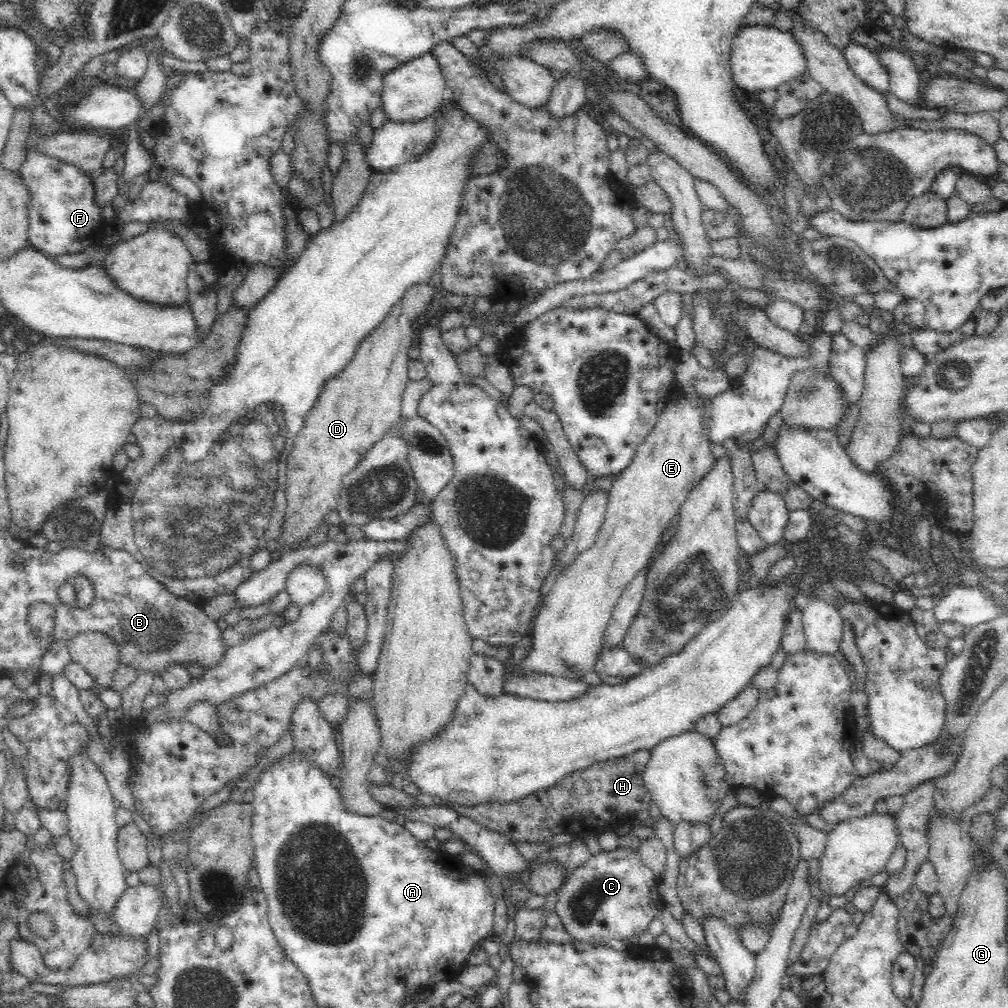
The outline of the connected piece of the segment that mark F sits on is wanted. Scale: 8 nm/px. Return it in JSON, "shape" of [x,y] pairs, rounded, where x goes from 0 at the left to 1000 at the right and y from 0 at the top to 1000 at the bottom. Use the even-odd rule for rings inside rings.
{"shape":[[[30,150],[17,169],[18,175],[28,187],[28,243],[54,256],[61,252],[75,252],[97,243],[103,235],[100,206],[95,203],[93,181],[90,175],[79,170],[75,163],[63,162],[38,150]]]}

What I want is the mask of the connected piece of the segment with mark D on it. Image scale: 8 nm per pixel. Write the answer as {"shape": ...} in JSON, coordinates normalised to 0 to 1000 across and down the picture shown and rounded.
{"shape":[[[413,281],[403,287],[398,297],[388,306],[385,313],[357,339],[345,363],[318,385],[313,403],[304,413],[302,423],[291,438],[290,448],[285,452],[283,486],[285,503],[280,528],[274,534],[273,545],[286,543],[286,547],[290,547],[298,544],[297,539],[305,536],[310,528],[321,520],[321,512],[333,506],[336,488],[341,482],[341,472],[349,468],[349,465],[355,464],[354,460],[361,449],[391,425],[391,419],[395,419],[398,414],[400,389],[406,380],[405,349],[413,333],[411,321],[421,313],[429,292],[431,292],[431,286],[425,282]]]}

